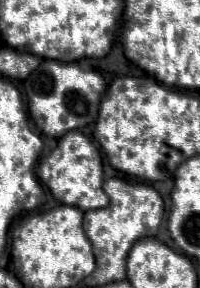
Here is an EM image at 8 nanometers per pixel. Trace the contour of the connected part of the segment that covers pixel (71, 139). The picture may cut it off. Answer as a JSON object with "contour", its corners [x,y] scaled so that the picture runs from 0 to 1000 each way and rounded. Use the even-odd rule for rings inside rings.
{"contour":[[[355,451],[355,465],[325,465],[295,486],[285,514],[225,556],[195,563],[185,611],[305,708],[375,715],[415,736],[515,722],[545,708],[545,688],[515,667],[520,611],[505,535],[465,507],[465,493],[385,451]]]}

